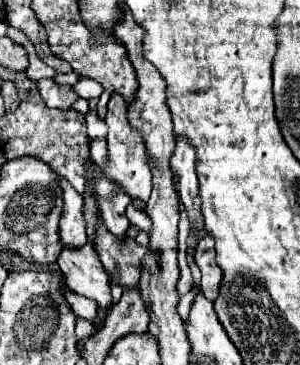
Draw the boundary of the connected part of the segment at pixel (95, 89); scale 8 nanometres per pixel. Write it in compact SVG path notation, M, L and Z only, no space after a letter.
M82 78L74 86L74 91L79 97L89 100L91 98L99 98L102 94L102 87L99 83L92 79Z

